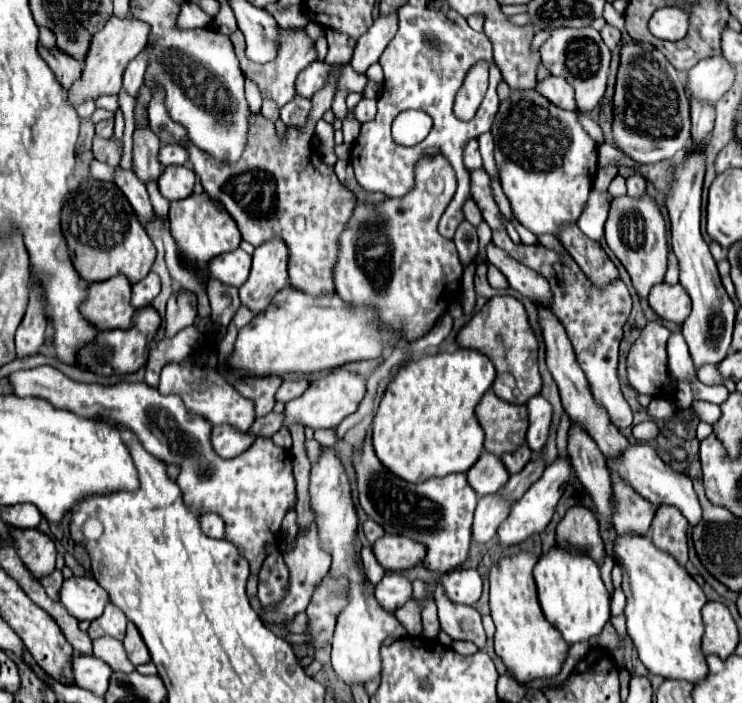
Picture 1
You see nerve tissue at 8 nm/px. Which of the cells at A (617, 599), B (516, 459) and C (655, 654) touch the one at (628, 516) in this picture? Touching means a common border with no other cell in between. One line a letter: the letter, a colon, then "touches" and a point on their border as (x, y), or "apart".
A: apart
B: apart
C: touches (633, 534)

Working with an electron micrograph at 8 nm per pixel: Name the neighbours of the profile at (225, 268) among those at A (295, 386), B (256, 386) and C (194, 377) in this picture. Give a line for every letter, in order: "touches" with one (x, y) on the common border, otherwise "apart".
A: apart
B: apart
C: apart

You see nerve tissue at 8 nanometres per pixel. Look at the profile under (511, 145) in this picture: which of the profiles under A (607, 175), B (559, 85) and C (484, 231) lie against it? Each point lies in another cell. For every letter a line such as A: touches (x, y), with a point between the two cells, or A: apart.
A: touches (593, 179)
B: touches (552, 102)
C: apart

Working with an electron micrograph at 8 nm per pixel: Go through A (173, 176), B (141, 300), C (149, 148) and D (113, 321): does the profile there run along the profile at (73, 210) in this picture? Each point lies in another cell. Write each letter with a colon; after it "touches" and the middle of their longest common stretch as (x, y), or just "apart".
A: apart
B: touches (141, 279)
C: apart
D: touches (111, 277)

